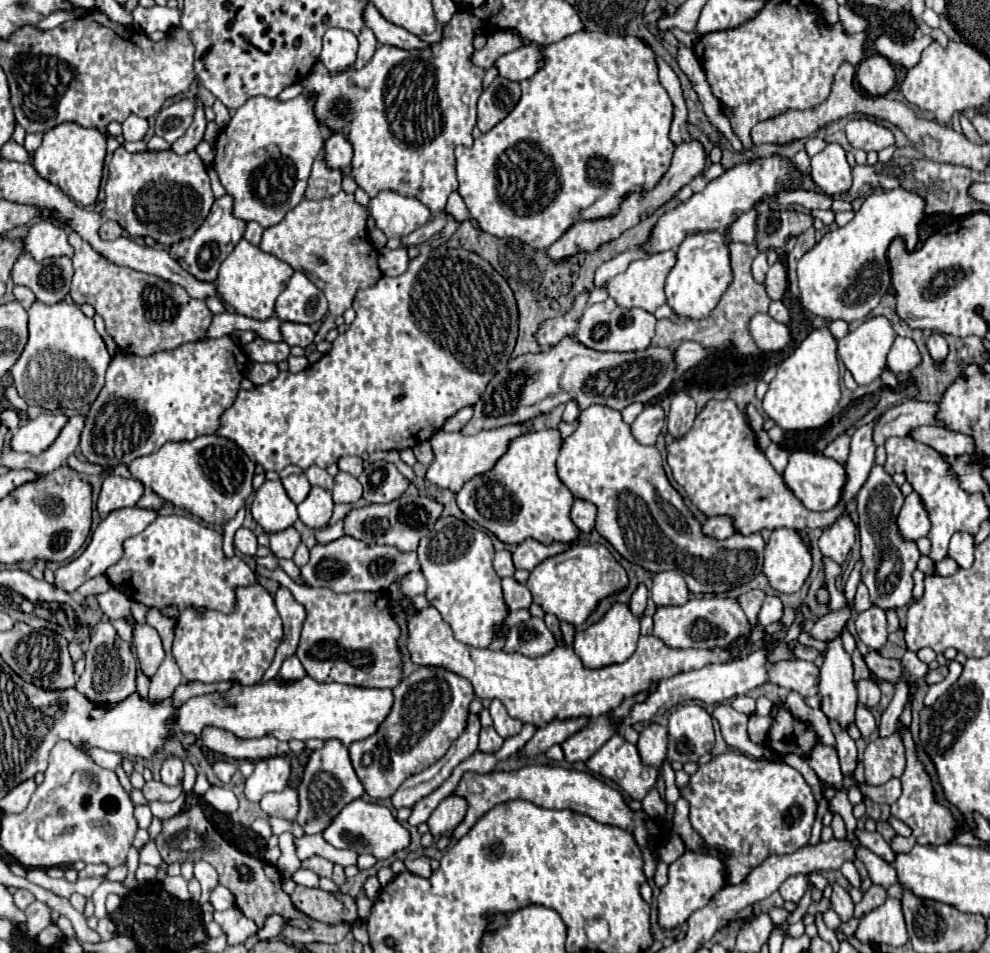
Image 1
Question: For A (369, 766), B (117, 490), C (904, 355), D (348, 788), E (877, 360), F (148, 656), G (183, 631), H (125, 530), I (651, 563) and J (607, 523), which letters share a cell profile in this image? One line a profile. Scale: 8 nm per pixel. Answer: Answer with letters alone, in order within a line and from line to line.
A
B
C
D
E
F
G
H
I J

